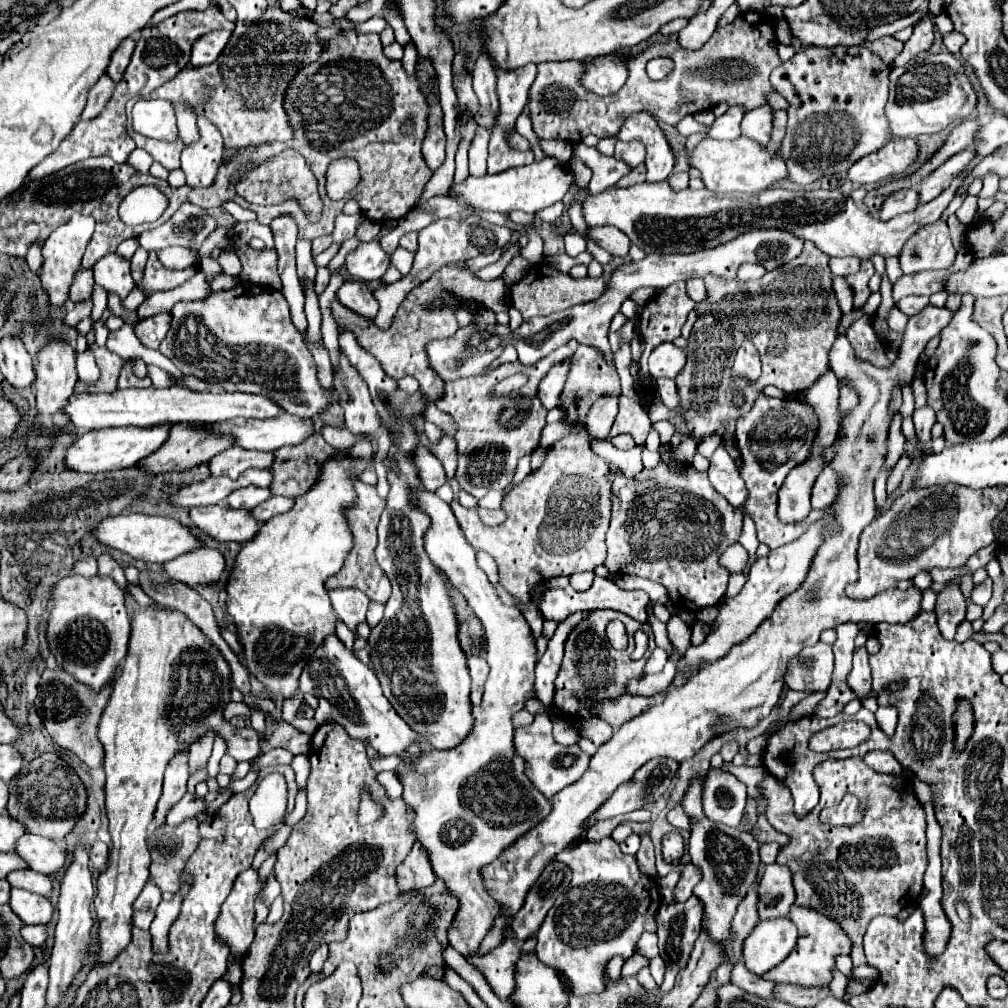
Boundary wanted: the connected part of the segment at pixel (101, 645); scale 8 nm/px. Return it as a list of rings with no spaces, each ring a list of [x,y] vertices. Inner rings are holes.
[[[64,577],[54,587],[54,605],[50,609],[48,637],[50,653],[56,657],[58,665],[84,681],[94,693],[100,693],[106,685],[112,685],[120,663],[126,657],[130,619],[124,607],[126,593],[110,581],[110,577]]]

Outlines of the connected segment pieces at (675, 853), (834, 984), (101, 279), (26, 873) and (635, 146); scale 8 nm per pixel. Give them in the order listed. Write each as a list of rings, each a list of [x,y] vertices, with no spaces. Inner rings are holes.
[[[672,831],[672,833],[664,835],[662,853],[664,853],[664,859],[668,863],[682,859],[682,855],[684,855],[684,839],[682,839],[682,835],[678,831]]]
[[[838,969],[832,971],[832,981],[830,981],[830,993],[838,999],[844,997],[844,991],[846,991],[846,985],[848,985],[848,979],[846,975],[842,975]]]
[[[106,253],[94,265],[94,279],[106,293],[114,293],[124,299],[134,287],[134,279],[130,275],[130,263],[122,259],[118,253]]]
[[[30,869],[12,871],[12,873],[8,873],[6,879],[10,881],[12,887],[20,887],[20,889],[26,889],[26,891],[32,891],[32,893],[38,893],[38,895],[44,895],[44,897],[48,897],[50,891],[52,891],[50,877],[48,875],[42,875],[42,873],[36,873],[36,871],[30,871]]]
[[[618,141],[618,143],[616,143],[616,153],[614,153],[614,157],[626,161],[630,167],[636,167],[636,165],[644,163],[644,159],[646,159],[646,149],[644,149],[642,141],[628,141],[628,143]]]

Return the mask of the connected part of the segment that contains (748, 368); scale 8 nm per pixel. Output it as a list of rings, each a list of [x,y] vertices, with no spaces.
[[[744,339],[734,361],[734,373],[744,375],[750,381],[760,377],[760,353],[750,339]]]

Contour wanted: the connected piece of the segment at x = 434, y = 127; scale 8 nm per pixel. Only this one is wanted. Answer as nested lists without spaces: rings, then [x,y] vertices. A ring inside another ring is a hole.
[[[438,101],[432,103],[432,109],[430,109],[430,117],[428,117],[428,123],[430,123],[430,129],[428,129],[428,135],[424,139],[424,147],[422,147],[422,153],[424,153],[424,159],[428,163],[428,167],[432,171],[436,171],[442,163],[444,163],[444,143],[446,143],[446,135],[442,131],[442,109],[438,105]]]

